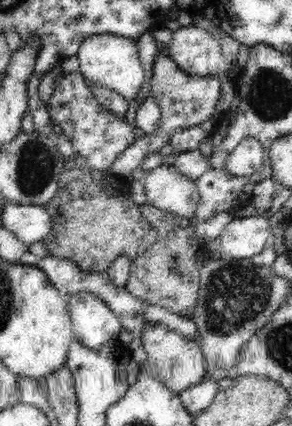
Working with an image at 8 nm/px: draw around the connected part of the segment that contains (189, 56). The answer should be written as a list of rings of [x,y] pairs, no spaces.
[[[180,26],[165,50],[176,65],[190,75],[213,76],[222,69],[220,40],[199,27]]]

